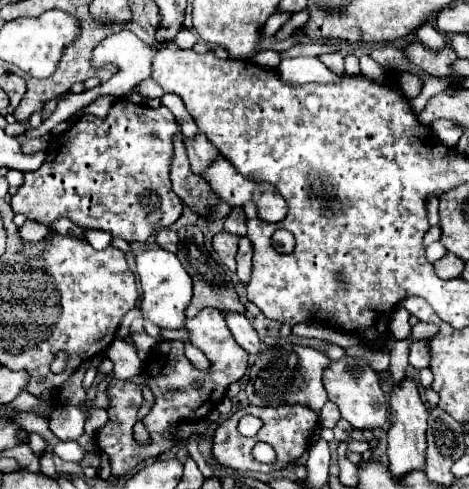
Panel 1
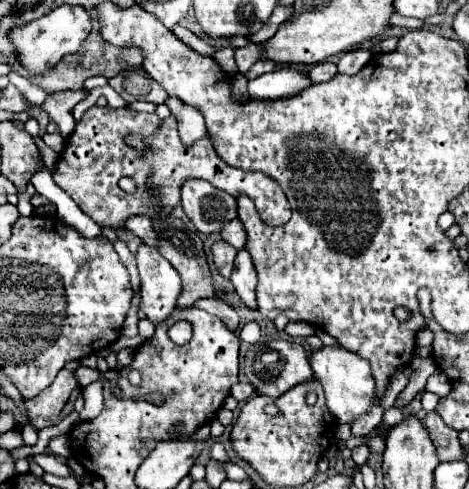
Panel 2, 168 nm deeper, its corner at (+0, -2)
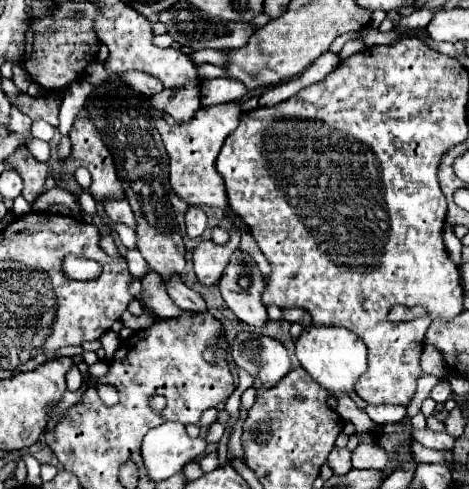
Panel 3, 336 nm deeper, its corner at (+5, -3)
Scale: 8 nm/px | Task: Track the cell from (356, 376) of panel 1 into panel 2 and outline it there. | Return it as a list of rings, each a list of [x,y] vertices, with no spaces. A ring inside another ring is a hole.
[[[324,346],[322,350],[312,352],[310,366],[314,370],[316,380],[322,384],[326,394],[326,406],[336,416],[338,422],[352,424],[360,416],[368,414],[370,408],[378,402],[376,398],[376,382],[370,374],[370,364],[356,356],[354,352],[342,348],[342,346]]]

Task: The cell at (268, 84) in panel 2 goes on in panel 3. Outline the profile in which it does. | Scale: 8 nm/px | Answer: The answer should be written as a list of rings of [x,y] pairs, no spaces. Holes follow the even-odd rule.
[[[211,79],[201,85],[201,105],[209,107],[215,103],[229,103],[237,101],[243,95],[247,95],[247,89],[239,81],[231,79]]]

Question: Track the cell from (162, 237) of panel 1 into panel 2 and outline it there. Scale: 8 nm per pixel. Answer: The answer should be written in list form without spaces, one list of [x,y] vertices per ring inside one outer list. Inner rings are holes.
[[[134,216],[134,218],[130,218],[130,220],[126,222],[126,228],[132,230],[138,238],[142,238],[144,244],[154,246],[154,248],[160,246],[158,234],[156,234],[156,230],[154,230],[150,218],[146,218],[146,216]]]

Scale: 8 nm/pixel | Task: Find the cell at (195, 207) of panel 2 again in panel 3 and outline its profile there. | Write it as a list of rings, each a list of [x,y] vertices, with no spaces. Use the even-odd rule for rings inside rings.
[[[193,207],[185,213],[185,225],[187,225],[187,235],[195,239],[203,235],[203,231],[207,229],[207,215],[199,207]]]

